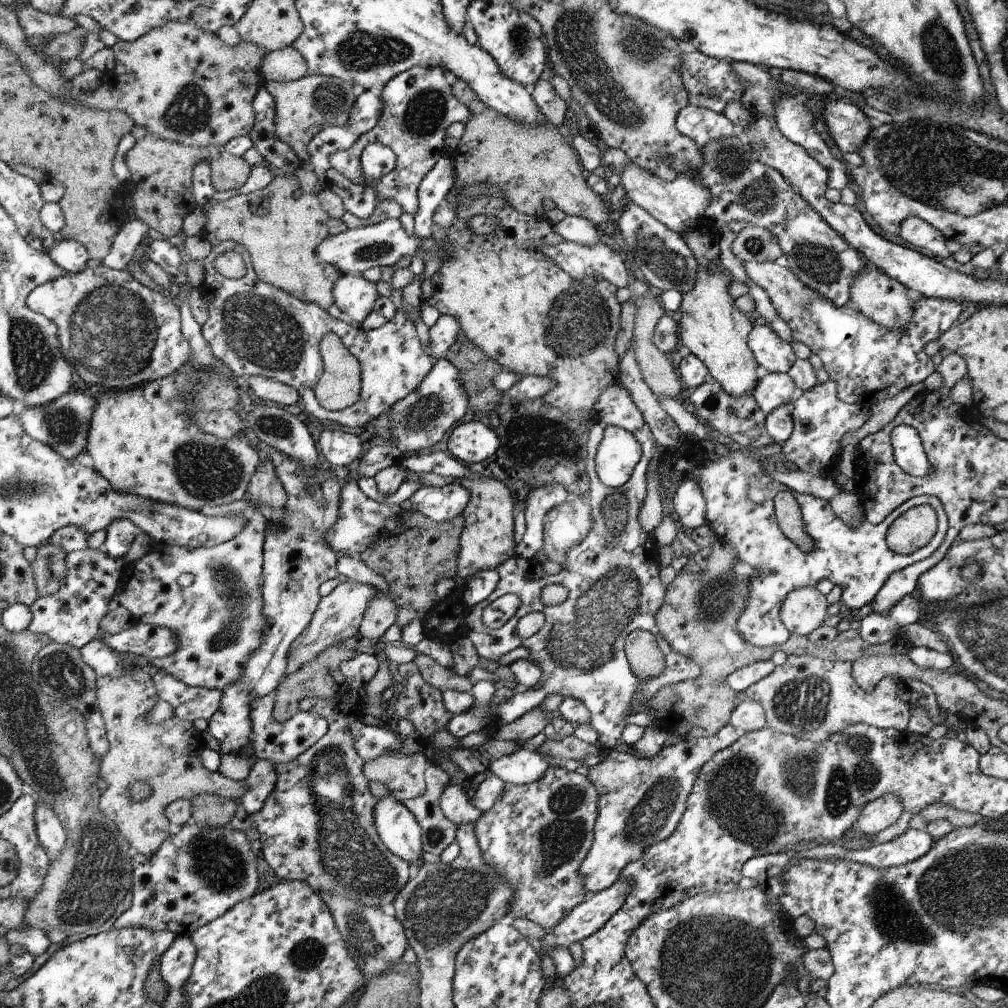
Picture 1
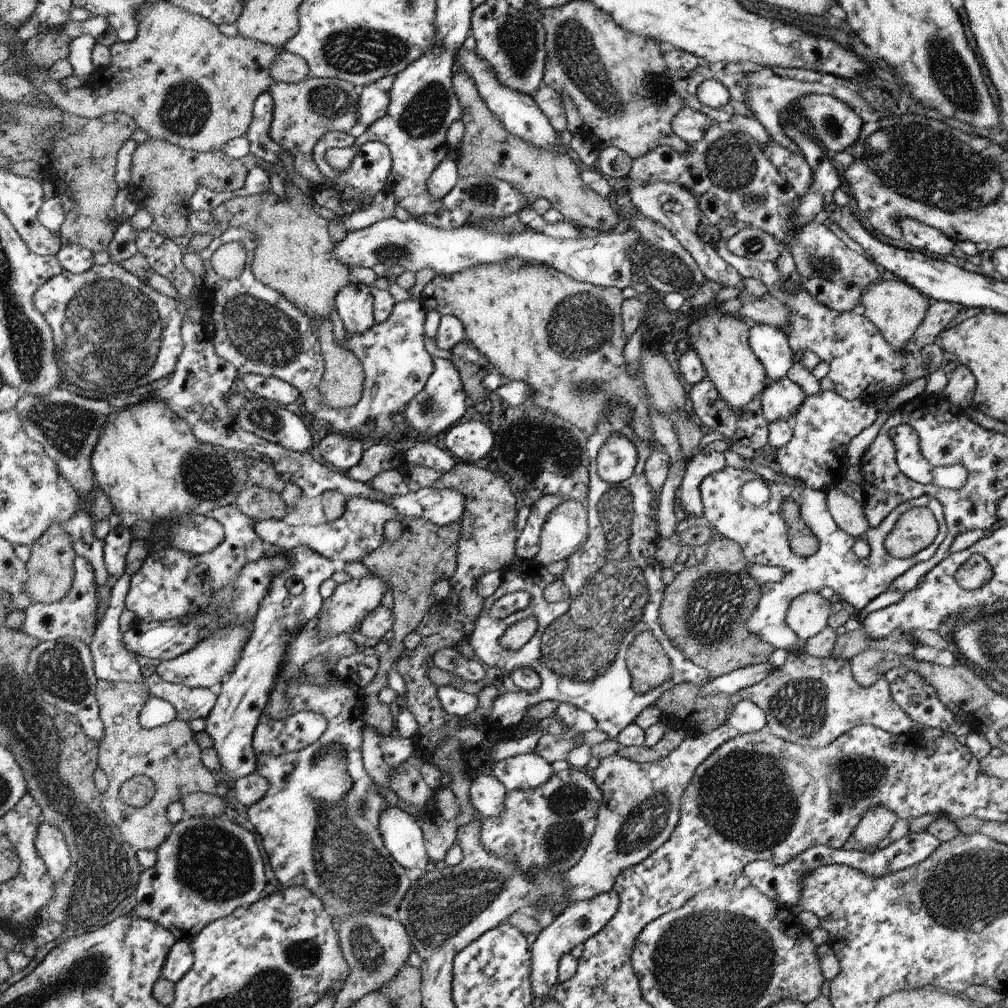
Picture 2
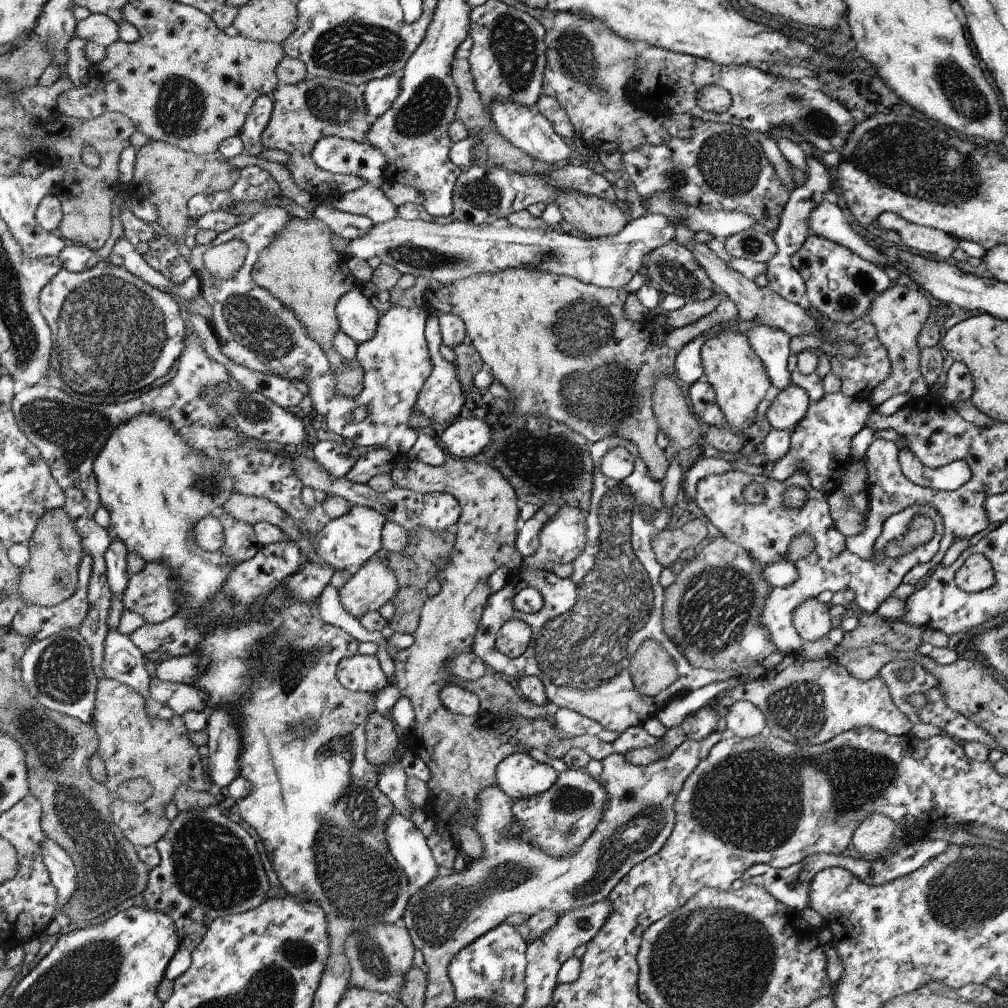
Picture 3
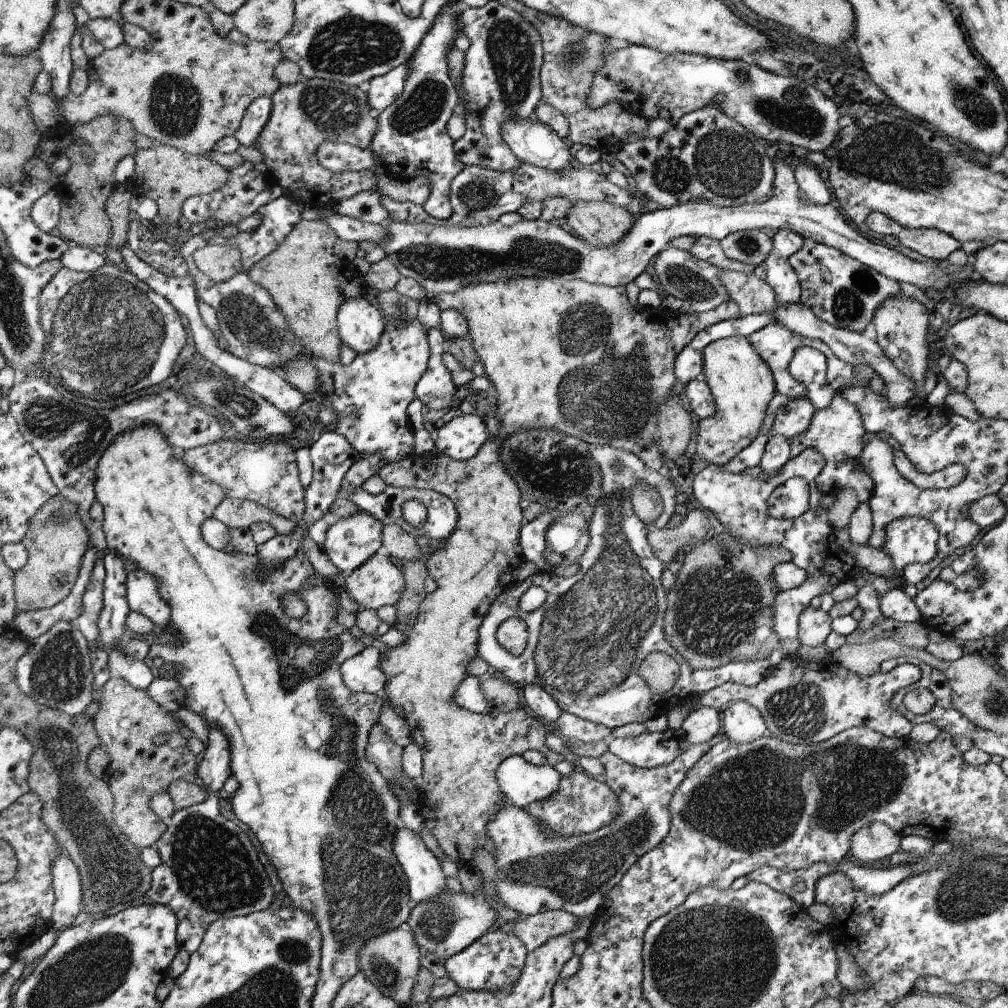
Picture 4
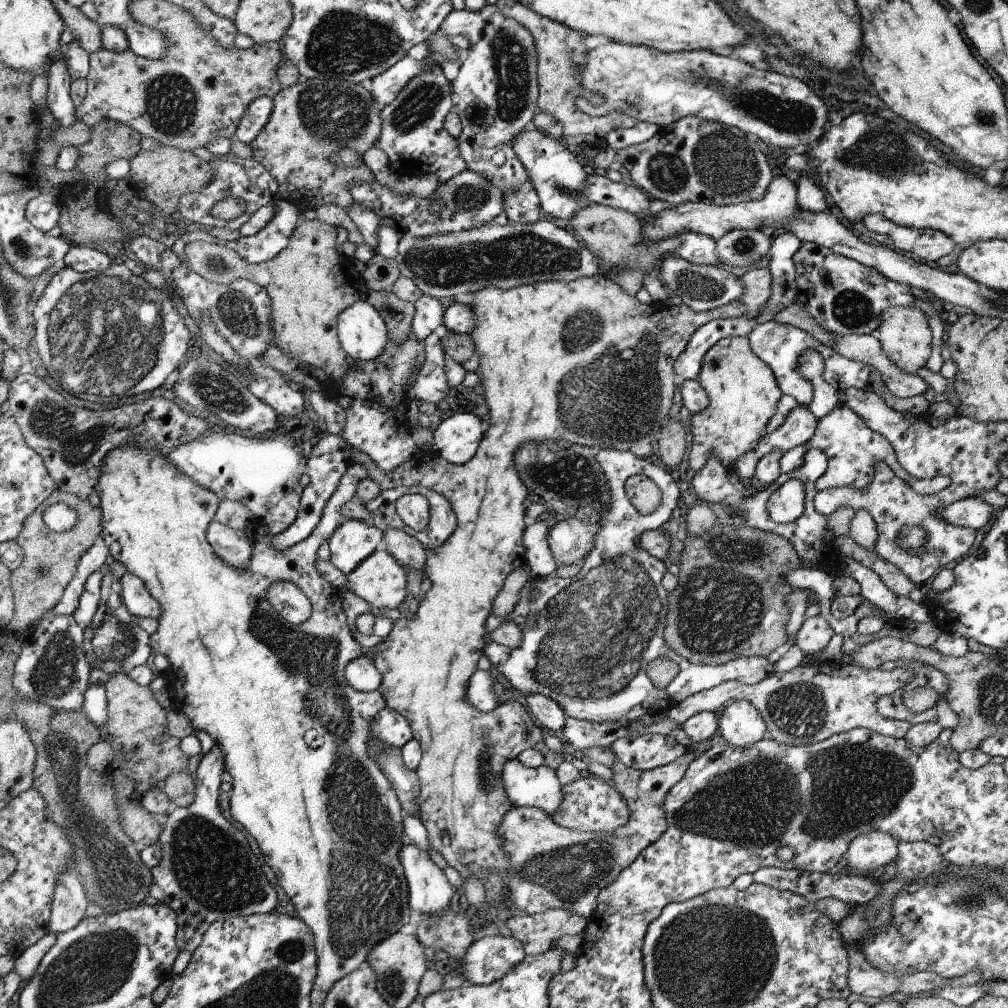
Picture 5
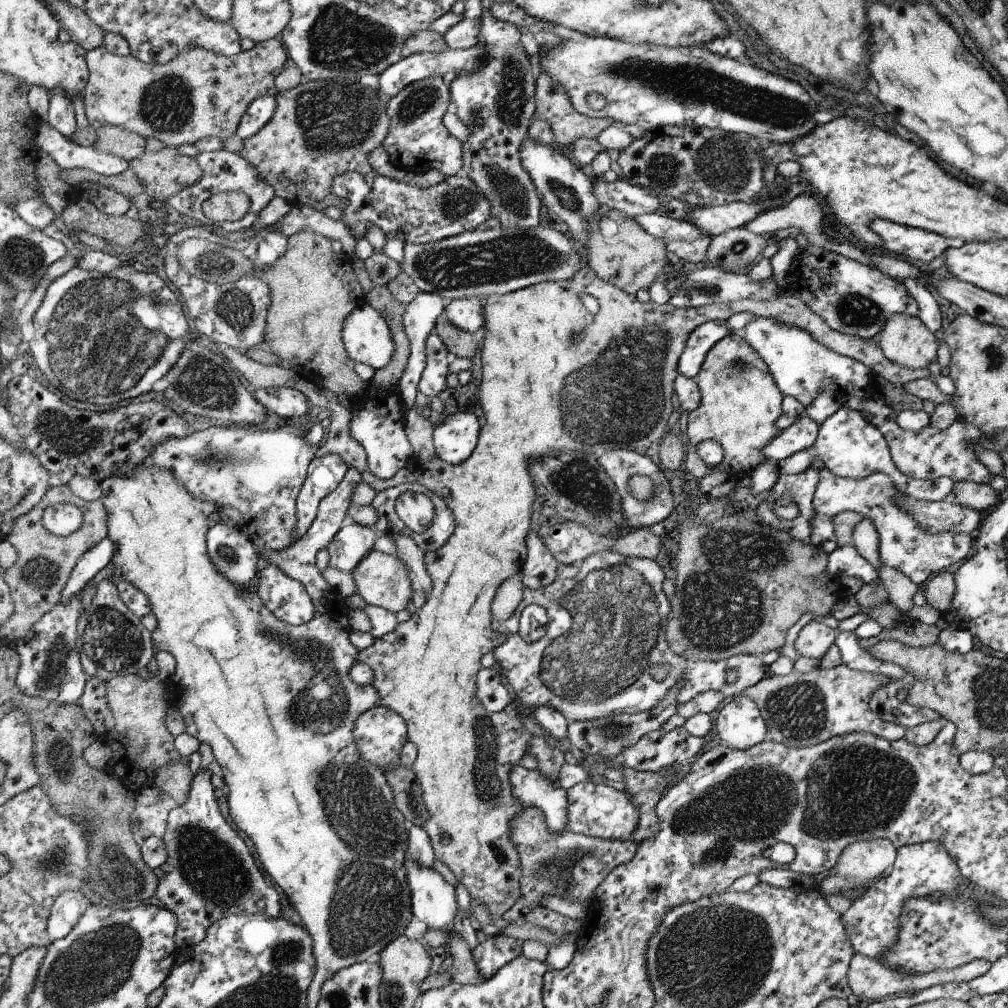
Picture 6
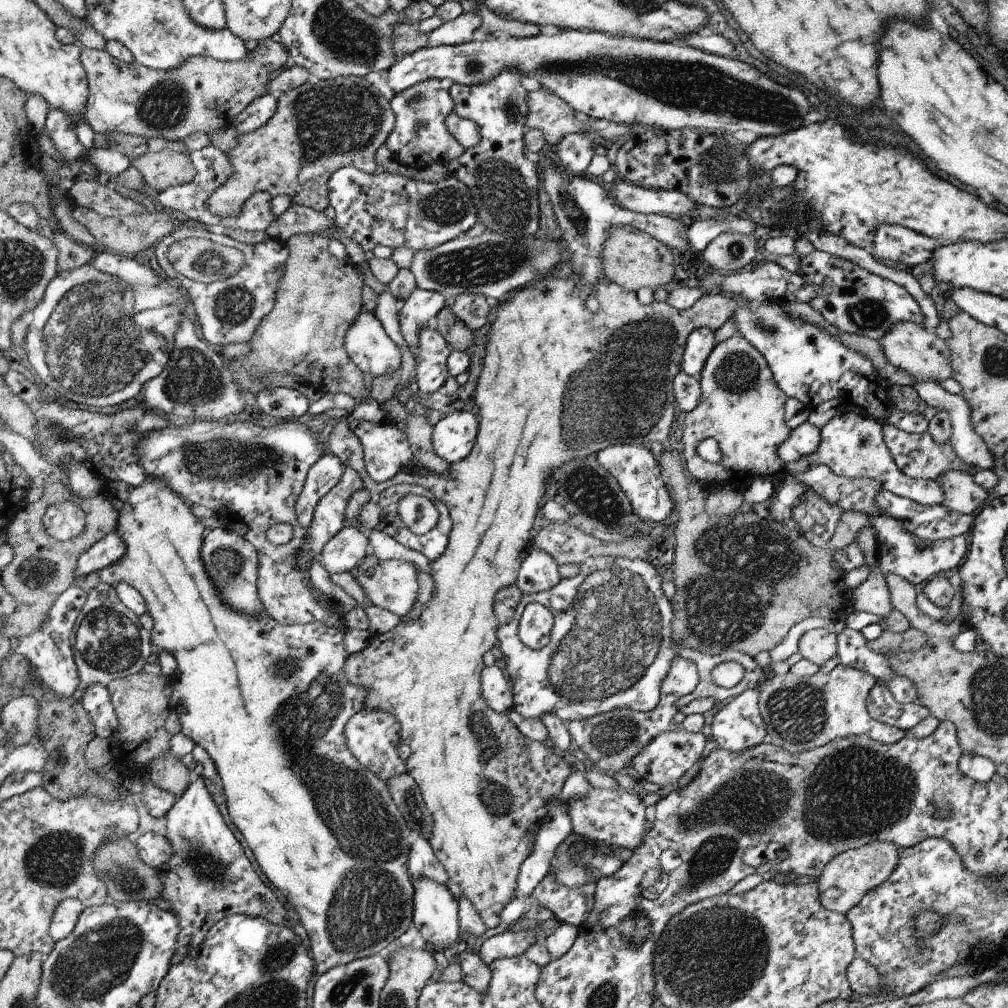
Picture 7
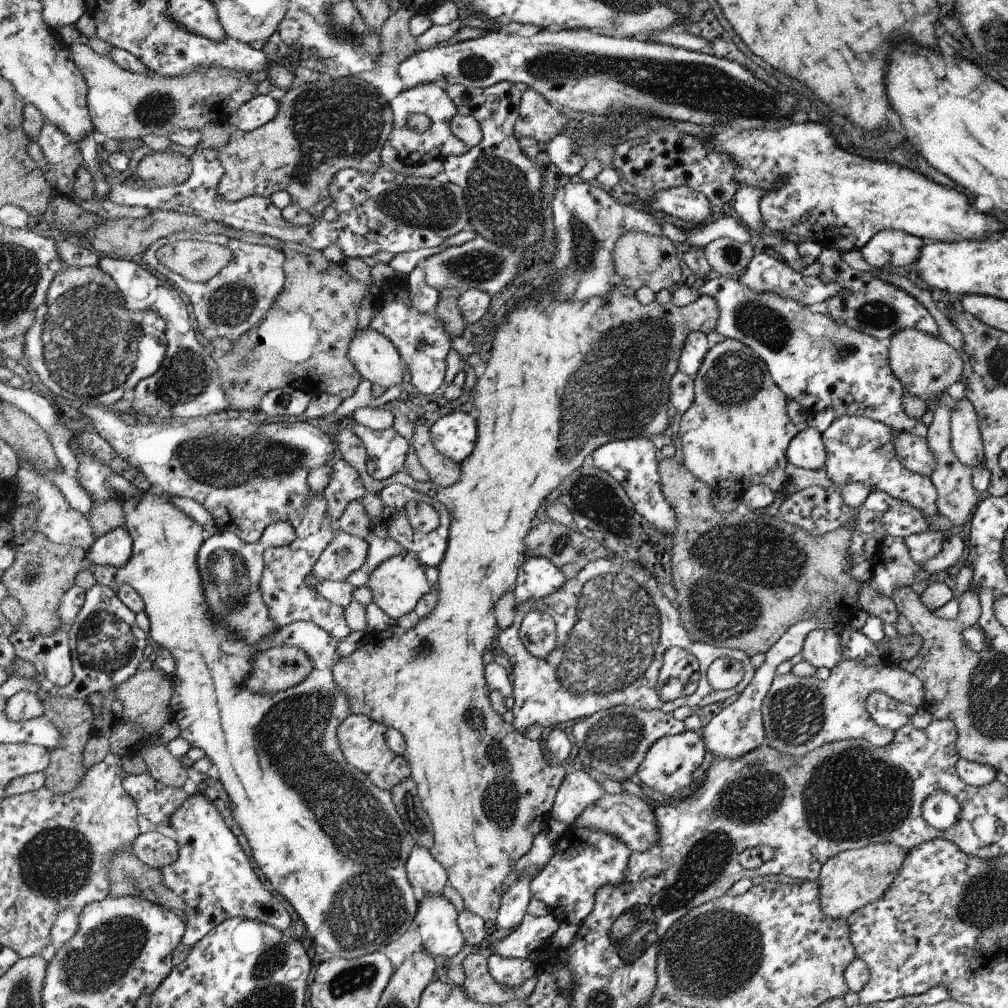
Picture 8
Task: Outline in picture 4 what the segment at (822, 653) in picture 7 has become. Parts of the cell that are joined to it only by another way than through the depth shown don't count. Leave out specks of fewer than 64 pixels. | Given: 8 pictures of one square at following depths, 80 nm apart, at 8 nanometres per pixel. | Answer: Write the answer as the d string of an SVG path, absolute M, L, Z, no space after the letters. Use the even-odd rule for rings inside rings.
M808 605L799 616L799 639L802 646L815 647L824 643L832 632L832 621L826 607L816 609ZM786 656L753 687L727 682L702 693L694 701L688 698L686 705L680 704L667 714L667 726L680 732L683 720L698 707L714 707L720 711L724 704L746 701L763 713L769 734L790 744L816 744L852 727L870 727L884 736L902 738L909 734L914 724L890 709L890 700L899 688L914 684L921 675L920 668L910 663L898 665L886 674L879 672L866 677L844 668L832 658L819 663L805 661L800 656Z

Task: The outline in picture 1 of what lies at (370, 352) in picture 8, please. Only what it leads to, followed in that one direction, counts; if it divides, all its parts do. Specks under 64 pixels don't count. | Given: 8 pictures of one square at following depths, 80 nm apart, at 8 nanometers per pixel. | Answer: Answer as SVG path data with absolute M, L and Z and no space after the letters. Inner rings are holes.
M343 274L336 280L335 303L342 317L360 326L372 313L379 294L376 283L368 282L361 274Z

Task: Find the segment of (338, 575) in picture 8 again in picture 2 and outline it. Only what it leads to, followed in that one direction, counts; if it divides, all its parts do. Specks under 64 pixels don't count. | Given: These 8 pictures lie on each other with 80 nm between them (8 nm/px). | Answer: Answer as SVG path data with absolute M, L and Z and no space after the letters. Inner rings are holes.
M357 496L347 499L344 514L335 521L310 527L308 525L290 526L282 518L264 519L257 522L256 532L261 536L265 547L274 545L289 551L297 546L306 545L339 566L347 562L361 561L364 556L375 551L385 540L384 528L392 519L399 519L396 507L368 497Z

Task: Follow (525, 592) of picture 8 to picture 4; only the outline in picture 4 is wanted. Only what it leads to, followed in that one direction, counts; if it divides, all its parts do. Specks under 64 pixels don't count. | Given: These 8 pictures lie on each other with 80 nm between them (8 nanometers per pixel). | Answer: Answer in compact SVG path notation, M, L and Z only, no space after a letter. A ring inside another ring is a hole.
M541 512L537 517L524 526L524 532L520 532L520 548L525 559L535 562L540 570L554 571L554 566L544 565L544 549L546 542L544 535L550 524L554 522L557 515L551 512Z

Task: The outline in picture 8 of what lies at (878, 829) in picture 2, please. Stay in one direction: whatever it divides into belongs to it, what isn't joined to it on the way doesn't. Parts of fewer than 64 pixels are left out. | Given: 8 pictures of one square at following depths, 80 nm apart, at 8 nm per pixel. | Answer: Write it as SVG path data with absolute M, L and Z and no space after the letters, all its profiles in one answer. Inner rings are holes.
M870 843L859 849L842 851L828 859L818 878L824 914L833 919L846 919L855 910L883 897L907 858L907 851L894 843Z

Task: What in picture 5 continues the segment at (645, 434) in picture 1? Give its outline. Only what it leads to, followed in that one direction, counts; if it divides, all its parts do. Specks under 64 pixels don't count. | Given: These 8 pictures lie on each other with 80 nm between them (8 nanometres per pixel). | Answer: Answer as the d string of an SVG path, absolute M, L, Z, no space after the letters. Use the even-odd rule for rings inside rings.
M599 449L595 459L604 471L610 493L607 511L597 522L594 536L596 544L579 563L581 569L573 577L559 577L552 574L542 579L528 579L517 596L514 608L506 616L492 615L487 619L486 630L494 632L506 621L514 620L523 627L530 613L535 614L532 627L523 627L524 638L518 649L487 642L484 654L494 666L494 673L502 673L506 680L521 695L542 693L553 698L564 711L566 717L589 720L593 723L611 723L616 720L634 722L644 715L666 714L672 707L685 698L707 691L728 681L738 681L745 685L755 685L773 673L774 668L768 658L740 657L721 665L693 665L684 657L675 653L666 641L667 615L670 612L671 596L664 589L664 576L668 576L668 564L653 557L642 549L637 549L637 541L644 531L660 529L669 521L681 496L676 480L669 471L650 463L635 453L624 450ZM634 475L646 475L656 482L663 500L656 512L640 514L628 498L625 491L627 480ZM538 590L540 597L530 600L530 591ZM659 656L667 656L679 664L679 673L666 688L656 688L645 672L645 666Z

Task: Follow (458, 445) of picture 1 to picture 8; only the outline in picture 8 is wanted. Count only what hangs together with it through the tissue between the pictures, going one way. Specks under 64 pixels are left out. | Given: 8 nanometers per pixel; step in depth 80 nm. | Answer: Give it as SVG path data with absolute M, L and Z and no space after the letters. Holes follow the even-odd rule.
M459 408L440 418L429 429L440 454L457 463L467 459L476 446L476 420L468 414L467 408Z

